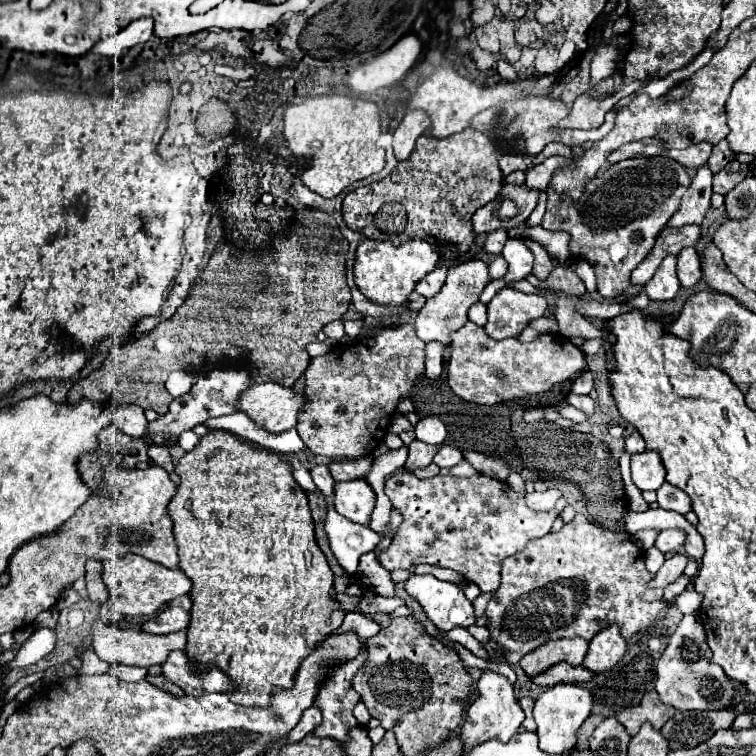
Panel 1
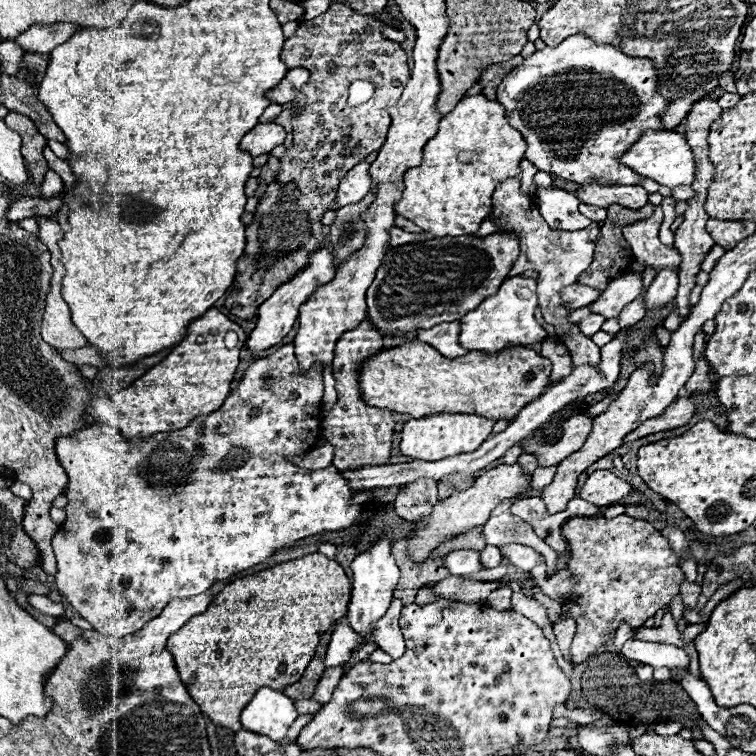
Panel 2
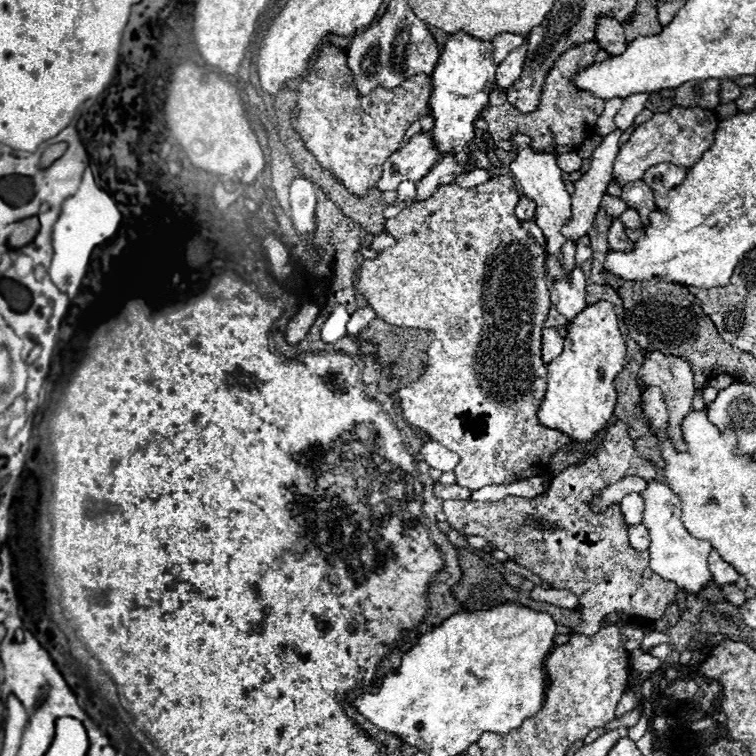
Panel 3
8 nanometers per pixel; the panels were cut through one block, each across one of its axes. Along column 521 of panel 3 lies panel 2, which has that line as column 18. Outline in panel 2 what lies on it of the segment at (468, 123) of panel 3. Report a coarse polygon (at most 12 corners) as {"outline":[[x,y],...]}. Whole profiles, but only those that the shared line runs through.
{"outline":[[32,26],[14,42],[24,52],[50,54],[82,26]]}

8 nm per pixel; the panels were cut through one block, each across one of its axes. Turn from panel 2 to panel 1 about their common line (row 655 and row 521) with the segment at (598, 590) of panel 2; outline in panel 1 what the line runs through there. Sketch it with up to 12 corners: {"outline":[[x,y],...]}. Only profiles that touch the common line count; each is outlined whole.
{"outline":[[576,514],[502,562],[510,666],[550,640],[628,640],[668,606],[628,532]]}

